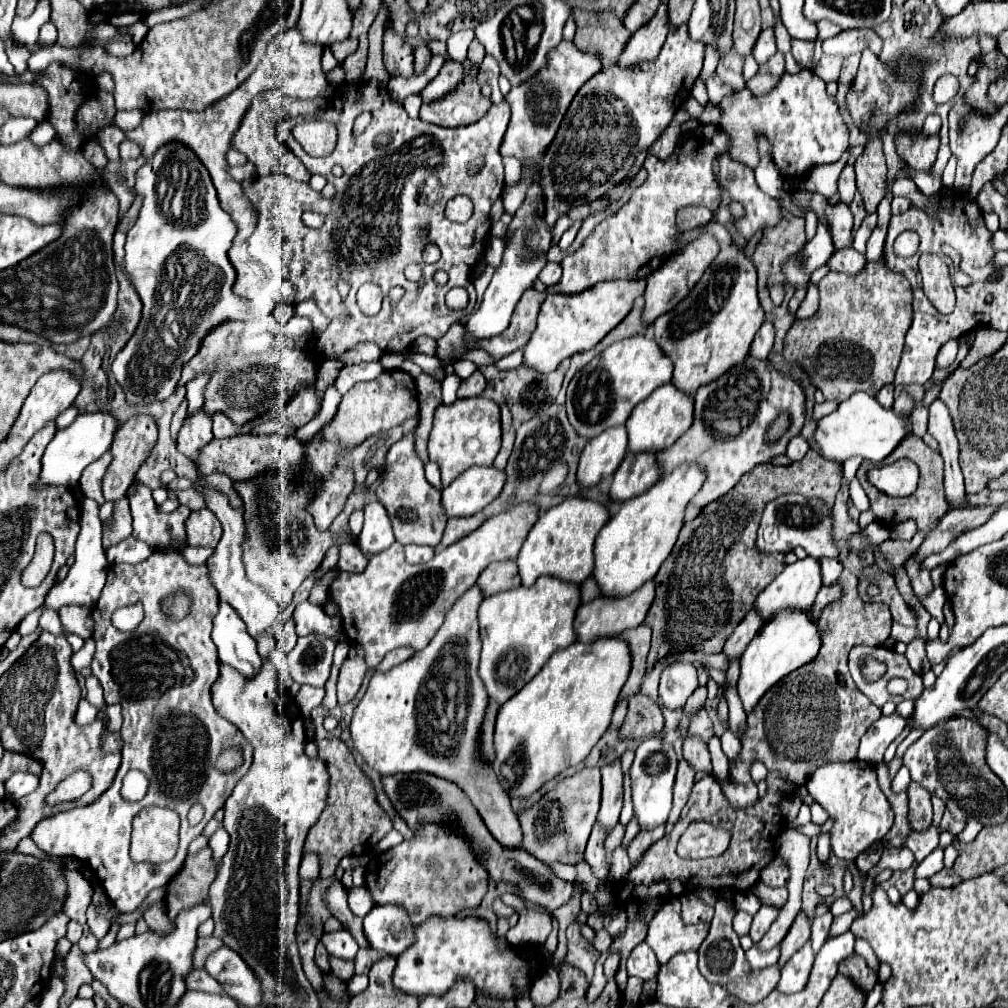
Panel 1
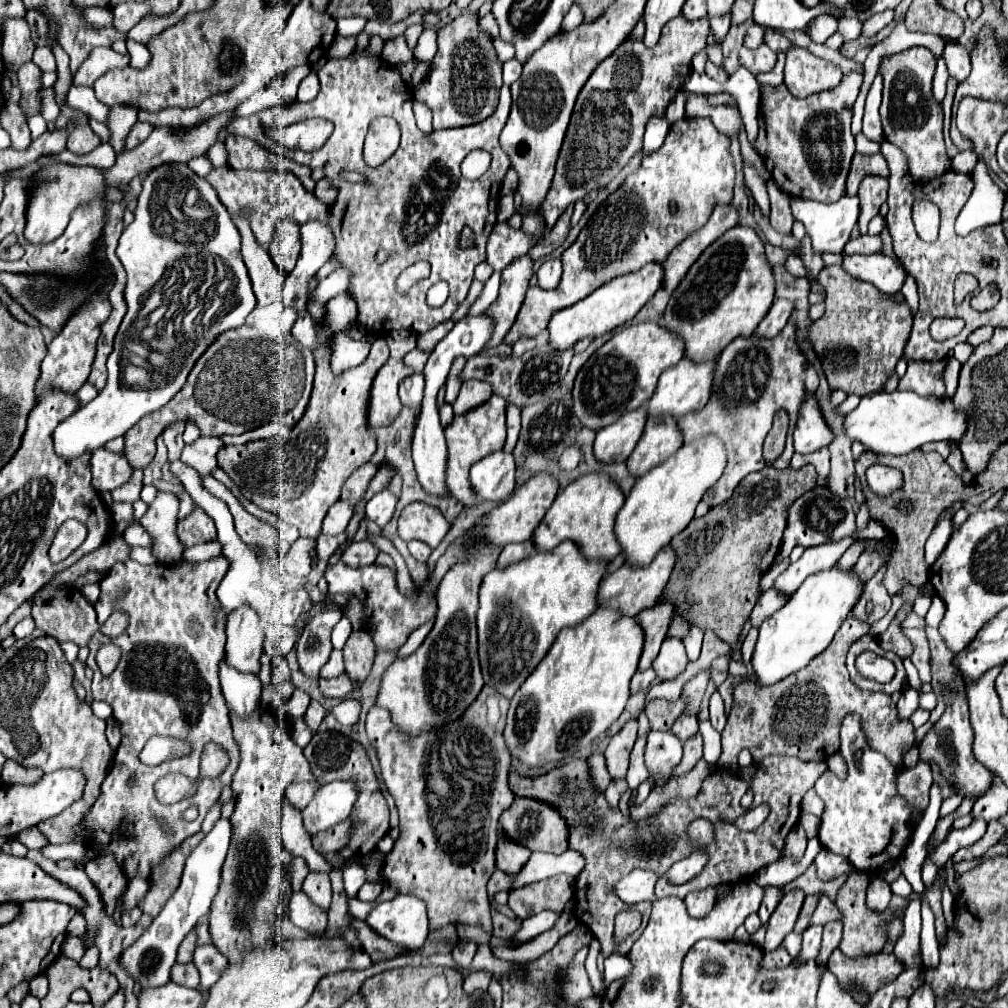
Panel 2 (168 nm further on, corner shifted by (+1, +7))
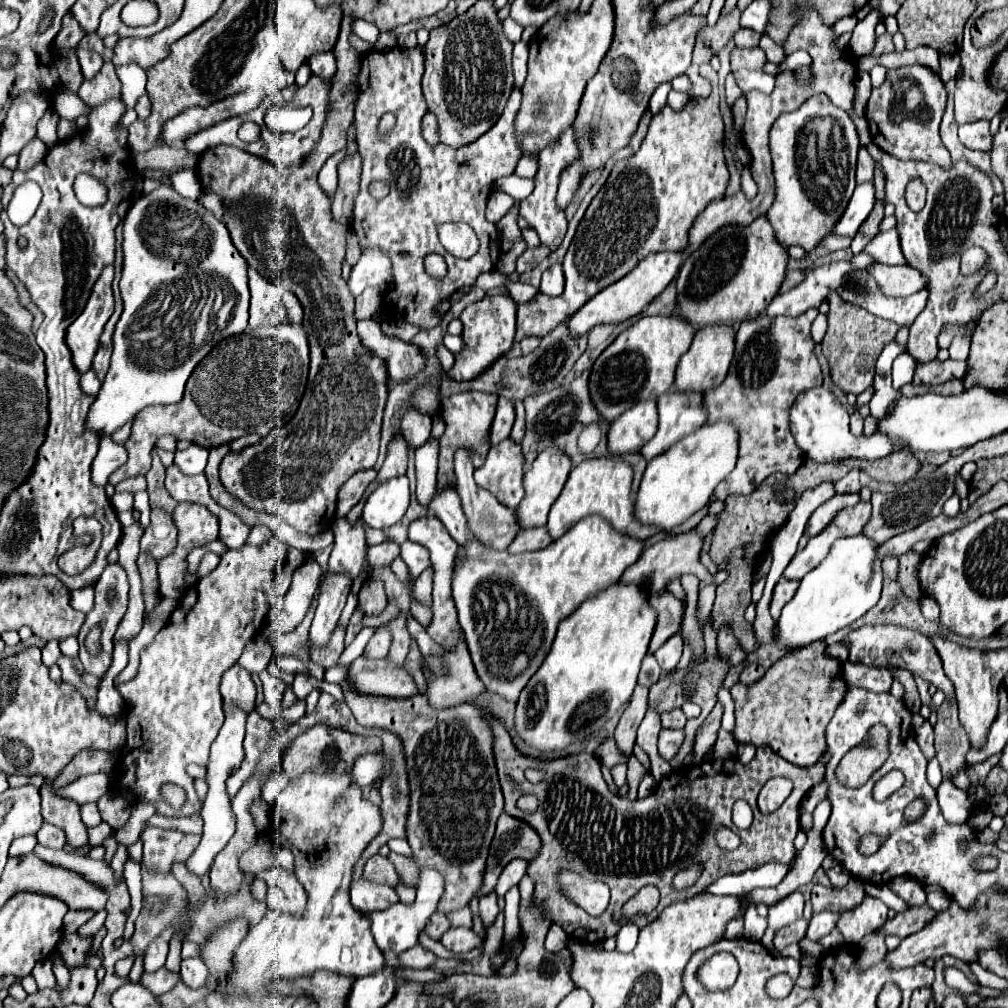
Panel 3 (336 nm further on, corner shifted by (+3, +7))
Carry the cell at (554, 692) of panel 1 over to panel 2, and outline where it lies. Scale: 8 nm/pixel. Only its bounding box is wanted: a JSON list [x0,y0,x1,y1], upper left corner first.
[504,609,644,767]

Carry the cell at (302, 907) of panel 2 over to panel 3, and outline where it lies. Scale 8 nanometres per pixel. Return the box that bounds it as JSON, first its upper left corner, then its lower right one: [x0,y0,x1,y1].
[256,867,308,915]

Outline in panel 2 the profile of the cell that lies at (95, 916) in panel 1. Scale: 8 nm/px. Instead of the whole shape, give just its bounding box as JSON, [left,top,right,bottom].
[84,855,128,913]

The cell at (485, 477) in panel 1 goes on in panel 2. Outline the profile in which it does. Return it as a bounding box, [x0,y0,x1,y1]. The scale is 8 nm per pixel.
[470,451,516,501]

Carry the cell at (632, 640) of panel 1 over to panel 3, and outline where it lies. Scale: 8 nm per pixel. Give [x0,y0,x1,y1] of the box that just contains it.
[648,591,682,653]

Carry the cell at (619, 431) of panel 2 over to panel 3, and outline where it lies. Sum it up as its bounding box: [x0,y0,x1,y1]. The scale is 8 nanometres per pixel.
[608,401,658,455]

